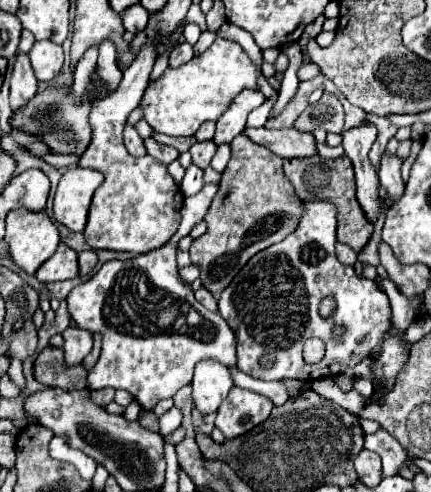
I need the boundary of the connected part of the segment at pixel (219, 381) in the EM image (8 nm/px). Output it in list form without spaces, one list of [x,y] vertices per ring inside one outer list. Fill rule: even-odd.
[[[215,359],[199,361],[195,367],[193,385],[193,403],[201,413],[213,413],[219,409],[229,389],[233,387],[231,373],[225,365]]]

